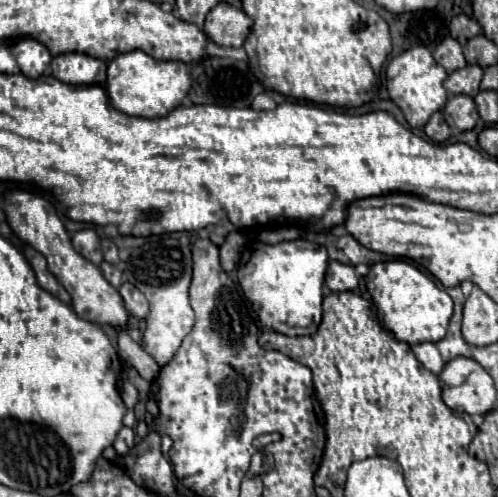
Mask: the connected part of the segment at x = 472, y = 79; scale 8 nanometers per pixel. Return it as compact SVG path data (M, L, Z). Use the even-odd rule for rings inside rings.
M468 64L466 68L454 70L448 74L444 88L448 94L466 94L466 96L476 96L480 92L480 80L482 80L482 68L476 64Z

